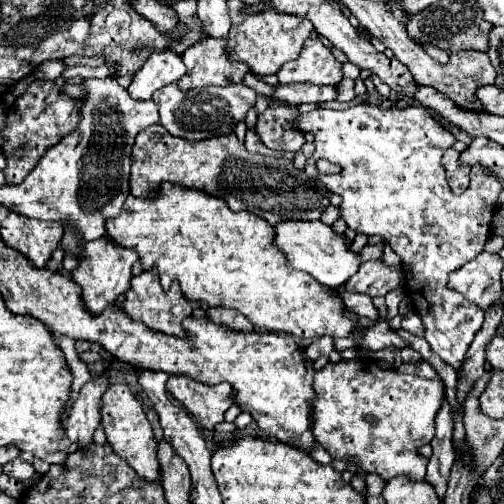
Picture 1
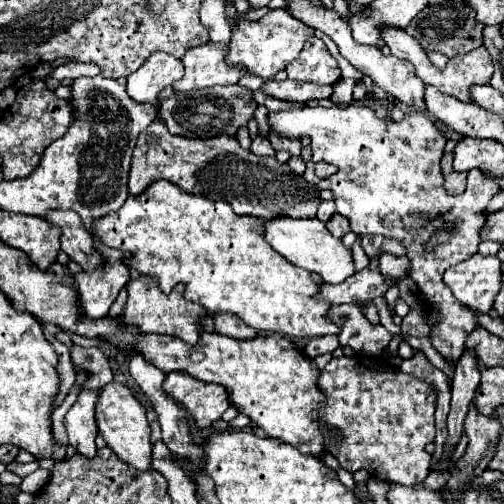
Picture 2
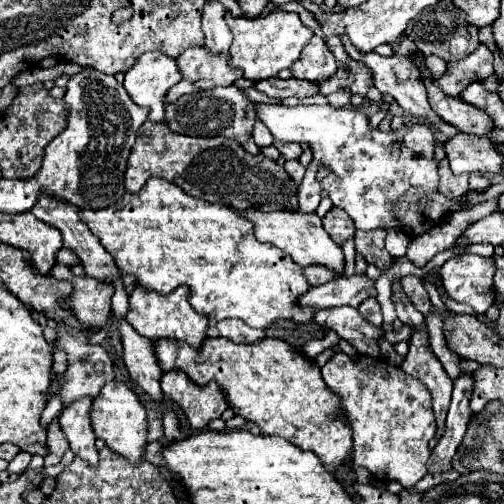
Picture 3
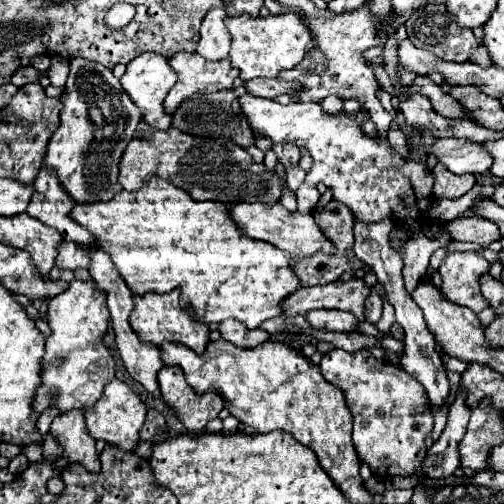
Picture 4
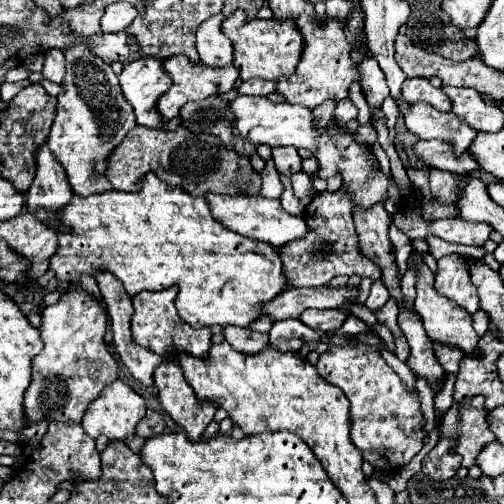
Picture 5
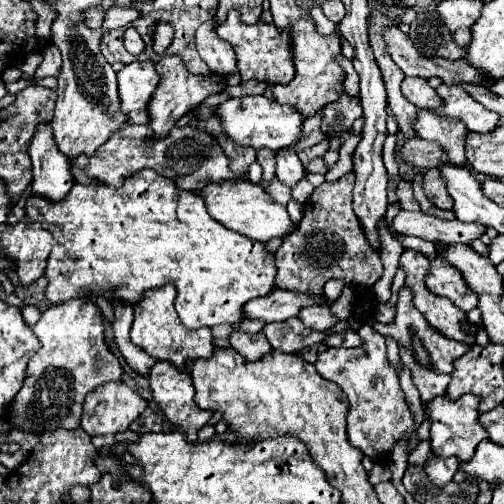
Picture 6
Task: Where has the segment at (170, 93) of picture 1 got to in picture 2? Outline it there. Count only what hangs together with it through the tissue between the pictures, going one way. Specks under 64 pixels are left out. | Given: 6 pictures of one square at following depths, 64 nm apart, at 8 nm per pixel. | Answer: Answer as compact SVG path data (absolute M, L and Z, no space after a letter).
M240 84L232 86L212 86L192 92L174 92L172 86L164 88L158 96L160 100L160 118L168 126L172 134L186 138L206 138L206 130L224 130L230 136L236 134L236 128L246 126L256 110L256 100L252 98L252 90L242 88Z

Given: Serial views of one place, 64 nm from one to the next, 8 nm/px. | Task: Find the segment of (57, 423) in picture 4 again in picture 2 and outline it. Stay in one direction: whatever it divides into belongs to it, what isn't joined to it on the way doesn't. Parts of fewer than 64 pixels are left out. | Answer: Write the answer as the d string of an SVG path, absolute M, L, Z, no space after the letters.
M84 388L80 392L76 404L68 410L66 420L64 420L70 444L78 450L78 454L82 454L86 458L96 456L94 436L98 434L98 428L96 428L94 406L96 406L98 394L100 394L100 390Z

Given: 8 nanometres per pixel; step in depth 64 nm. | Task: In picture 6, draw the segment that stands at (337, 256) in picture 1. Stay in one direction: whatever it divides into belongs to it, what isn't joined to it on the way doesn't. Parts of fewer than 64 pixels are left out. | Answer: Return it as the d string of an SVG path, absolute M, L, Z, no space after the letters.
M222 182L222 184L208 184L200 196L204 198L206 202L206 208L208 208L208 214L220 222L222 226L242 234L242 236L248 236L252 240L258 240L258 242L270 242L272 238L286 238L288 234L296 232L298 224L290 220L286 208L278 202L274 202L264 190L260 184L248 184L248 182Z

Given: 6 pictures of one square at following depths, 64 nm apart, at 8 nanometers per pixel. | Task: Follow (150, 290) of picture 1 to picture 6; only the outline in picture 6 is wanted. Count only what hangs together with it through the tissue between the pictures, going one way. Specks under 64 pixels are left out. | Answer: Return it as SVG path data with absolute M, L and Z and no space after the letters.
M172 284L152 292L144 292L144 300L140 300L140 304L134 304L134 322L130 330L130 340L150 356L158 360L168 360L176 368L184 370L186 360L212 356L214 340L212 340L210 328L190 330L190 328L184 328L184 324L180 324L180 318L174 310L174 298L176 298L176 288L172 288Z

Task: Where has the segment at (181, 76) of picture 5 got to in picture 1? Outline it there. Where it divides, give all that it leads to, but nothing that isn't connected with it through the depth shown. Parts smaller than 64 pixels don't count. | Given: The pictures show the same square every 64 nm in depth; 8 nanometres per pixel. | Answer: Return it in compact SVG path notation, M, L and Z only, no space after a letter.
M206 36L204 40L190 46L184 54L188 68L186 76L178 80L180 88L204 88L204 86L228 86L240 82L248 72L246 64L228 60L226 40Z

